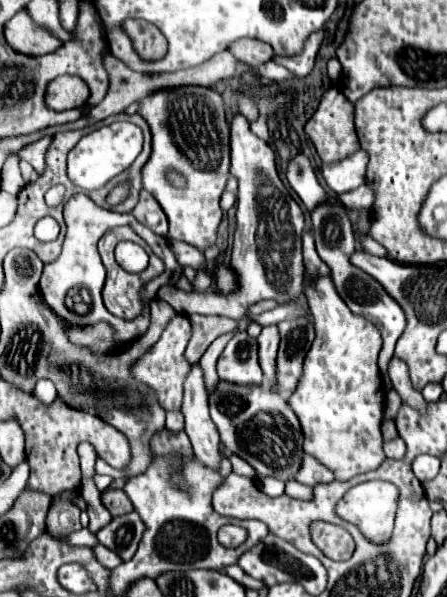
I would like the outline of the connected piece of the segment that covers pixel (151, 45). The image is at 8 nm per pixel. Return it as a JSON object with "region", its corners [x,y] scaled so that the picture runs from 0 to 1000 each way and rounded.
{"region":[[[286,34],[286,60],[295,60],[304,84],[327,101],[358,97],[371,87],[371,67],[367,67],[362,54],[353,54],[345,47],[345,40],[331,40],[318,34]]]}

